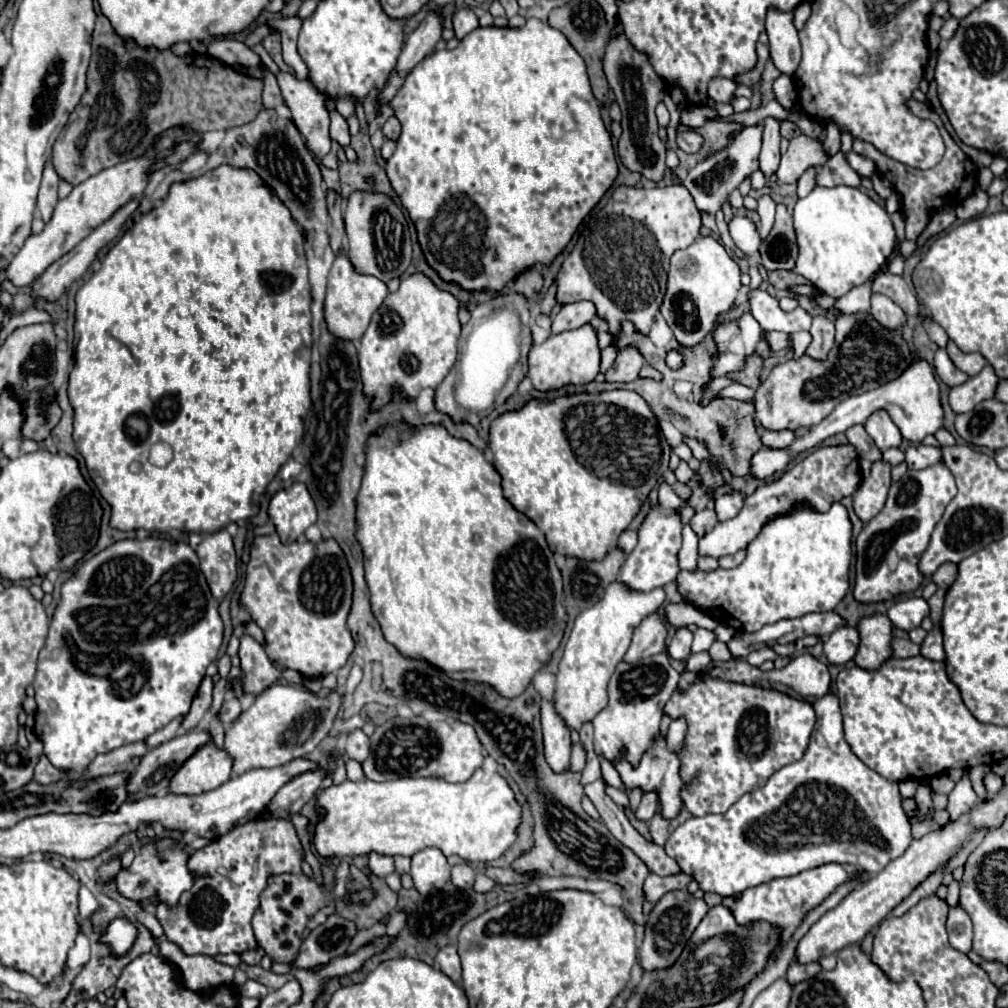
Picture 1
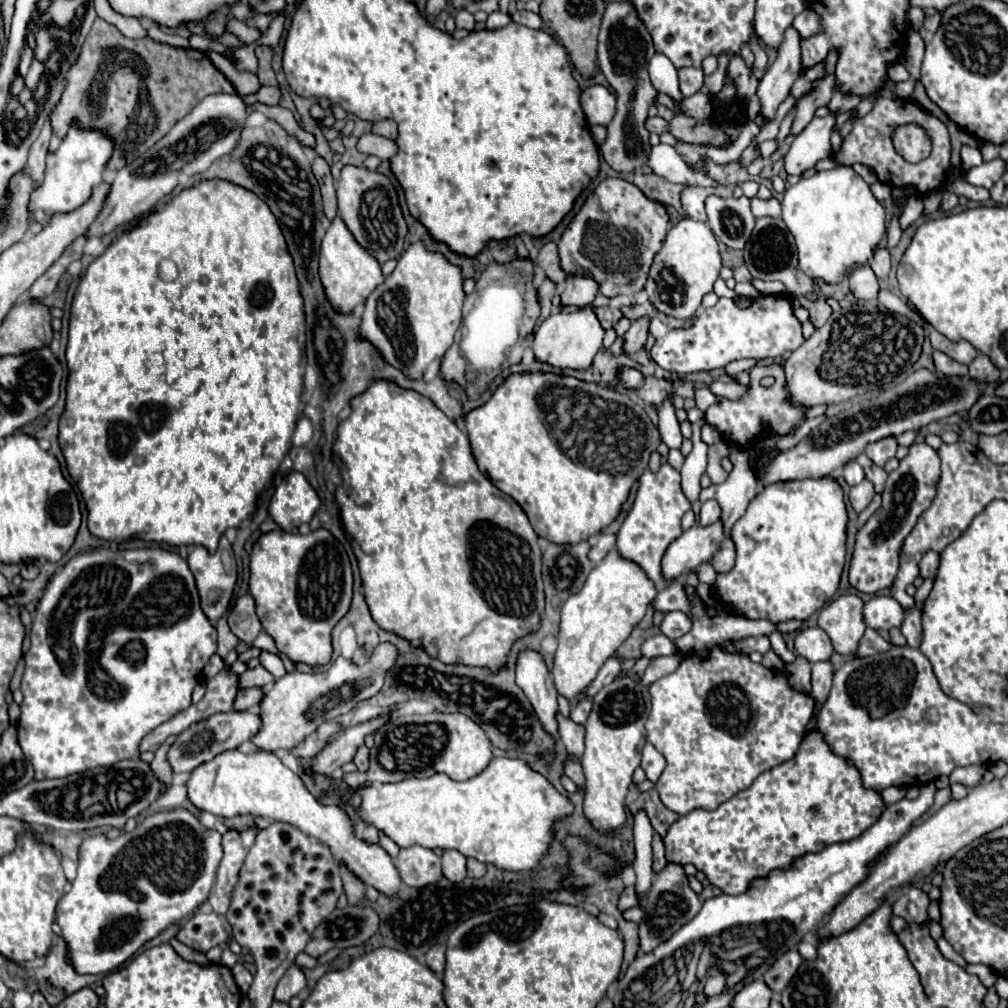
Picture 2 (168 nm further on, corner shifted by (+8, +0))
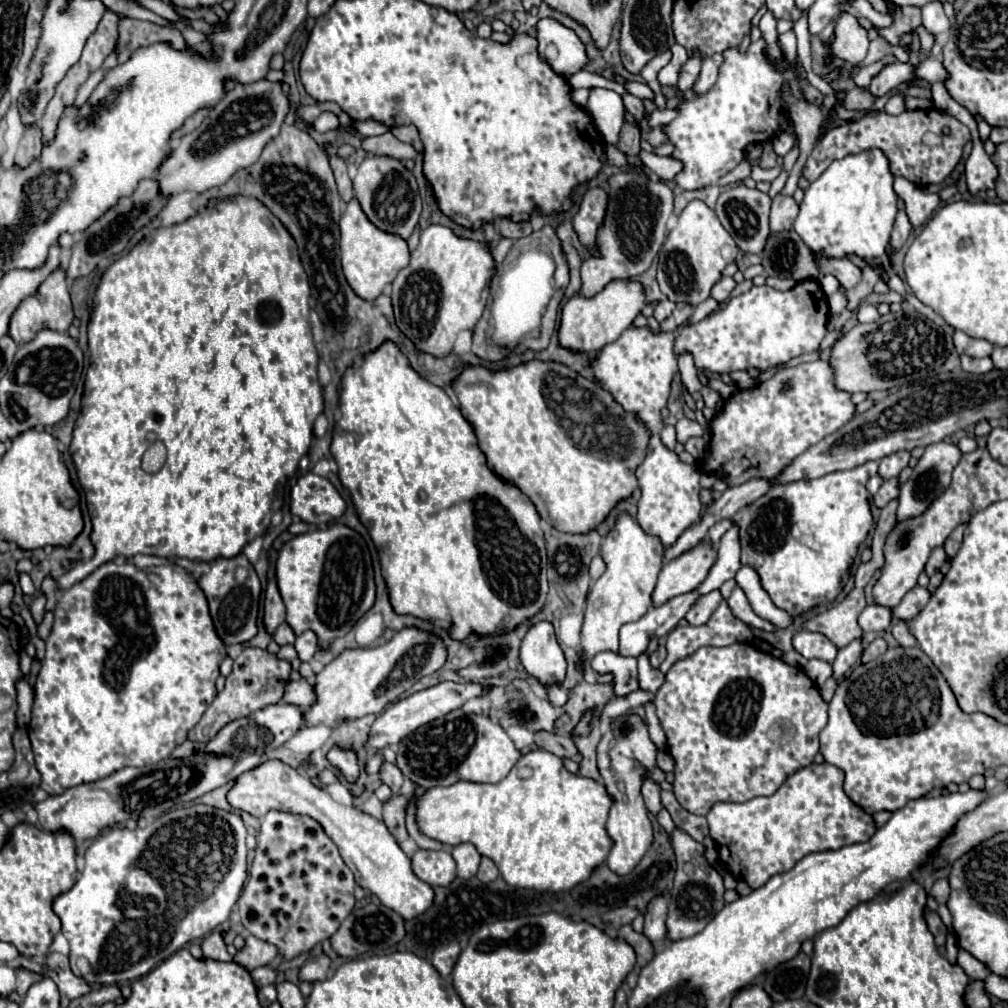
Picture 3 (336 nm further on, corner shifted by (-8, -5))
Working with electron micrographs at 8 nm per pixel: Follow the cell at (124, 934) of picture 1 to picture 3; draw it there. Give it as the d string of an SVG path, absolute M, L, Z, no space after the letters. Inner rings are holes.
M206 804L162 814L146 828L108 828L84 854L84 870L76 884L54 898L52 908L70 942L70 968L88 984L136 980L172 956L190 940L210 934L228 920L248 876L246 826L240 814Z

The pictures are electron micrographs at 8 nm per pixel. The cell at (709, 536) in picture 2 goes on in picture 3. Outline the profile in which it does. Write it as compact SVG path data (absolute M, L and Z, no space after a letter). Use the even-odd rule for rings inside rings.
M700 542L692 550L684 552L680 558L674 558L672 562L664 564L658 574L656 588L652 592L652 606L662 606L674 596L696 590L704 582L714 560L716 548L712 544Z

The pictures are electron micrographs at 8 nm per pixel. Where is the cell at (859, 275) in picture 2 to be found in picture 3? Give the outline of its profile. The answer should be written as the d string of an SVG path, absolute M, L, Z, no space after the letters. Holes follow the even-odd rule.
M820 256L818 258L818 278L822 278L824 274L832 274L838 278L842 288L854 288L860 282L860 268L854 266L850 260L846 258L826 258Z

